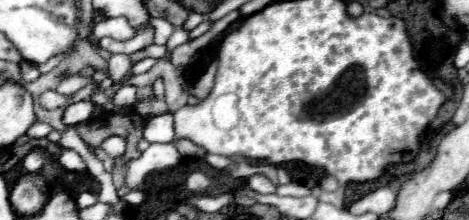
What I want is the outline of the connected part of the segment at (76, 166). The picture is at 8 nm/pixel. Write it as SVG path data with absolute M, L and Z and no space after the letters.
M62 149L60 157L58 157L60 165L68 171L78 171L78 173L88 173L86 169L86 163L82 161L82 157L76 153L76 151L70 151L70 149Z

